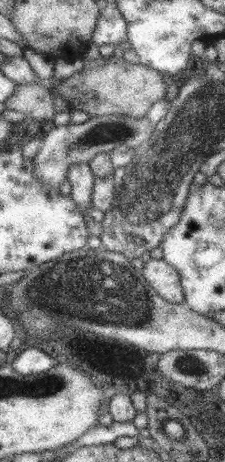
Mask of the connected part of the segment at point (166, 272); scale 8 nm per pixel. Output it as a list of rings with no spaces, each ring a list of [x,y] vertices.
[[[150,259],[141,269],[143,278],[162,299],[168,303],[180,304],[184,301],[179,273],[162,259]]]

